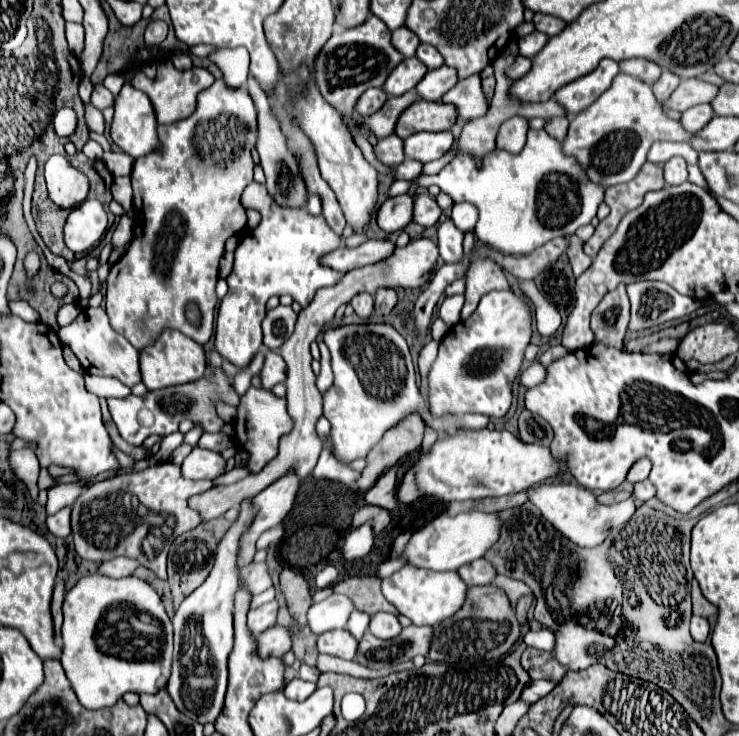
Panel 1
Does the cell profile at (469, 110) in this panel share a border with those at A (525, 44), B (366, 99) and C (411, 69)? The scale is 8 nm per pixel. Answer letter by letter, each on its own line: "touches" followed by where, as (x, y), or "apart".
A: apart
B: apart
C: apart

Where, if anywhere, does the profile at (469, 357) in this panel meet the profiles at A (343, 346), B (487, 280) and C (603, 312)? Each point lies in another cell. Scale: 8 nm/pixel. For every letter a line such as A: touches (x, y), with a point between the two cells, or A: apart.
A: touches (458, 416)
B: touches (484, 295)
C: apart

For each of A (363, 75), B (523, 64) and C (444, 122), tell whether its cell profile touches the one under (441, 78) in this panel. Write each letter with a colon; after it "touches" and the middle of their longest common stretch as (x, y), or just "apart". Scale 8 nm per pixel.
A: apart
B: apart
C: touches (427, 100)

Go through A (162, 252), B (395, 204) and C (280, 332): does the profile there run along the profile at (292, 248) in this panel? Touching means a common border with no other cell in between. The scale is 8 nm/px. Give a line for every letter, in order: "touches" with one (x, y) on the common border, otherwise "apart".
A: touches (242, 193)
B: apart
C: touches (261, 327)

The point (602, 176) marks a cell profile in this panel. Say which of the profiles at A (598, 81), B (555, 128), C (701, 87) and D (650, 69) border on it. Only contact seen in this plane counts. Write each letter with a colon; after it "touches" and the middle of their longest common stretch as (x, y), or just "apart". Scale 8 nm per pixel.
A: touches (597, 98)
B: touches (567, 129)
C: touches (663, 108)
D: touches (635, 77)

